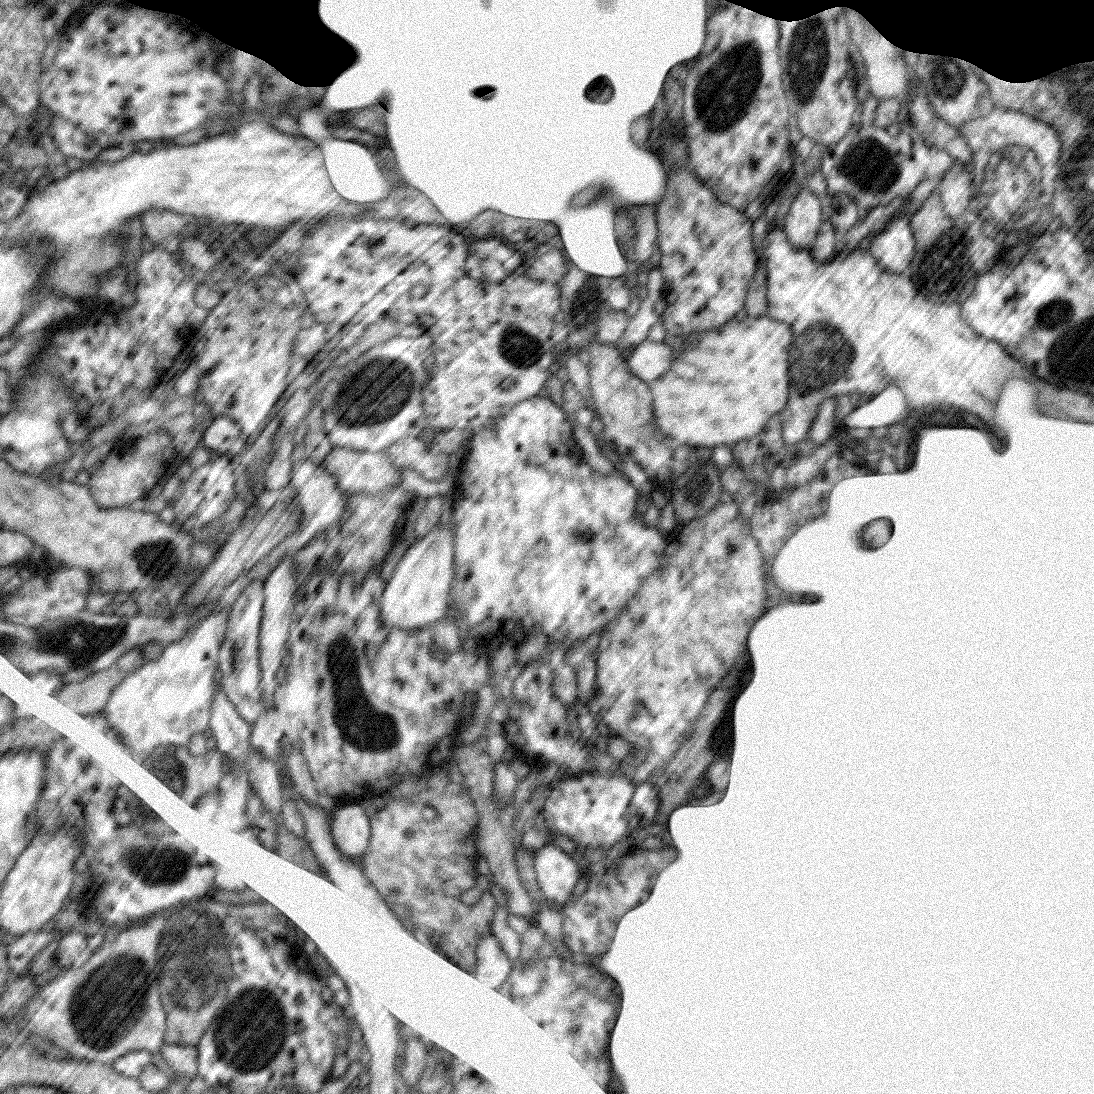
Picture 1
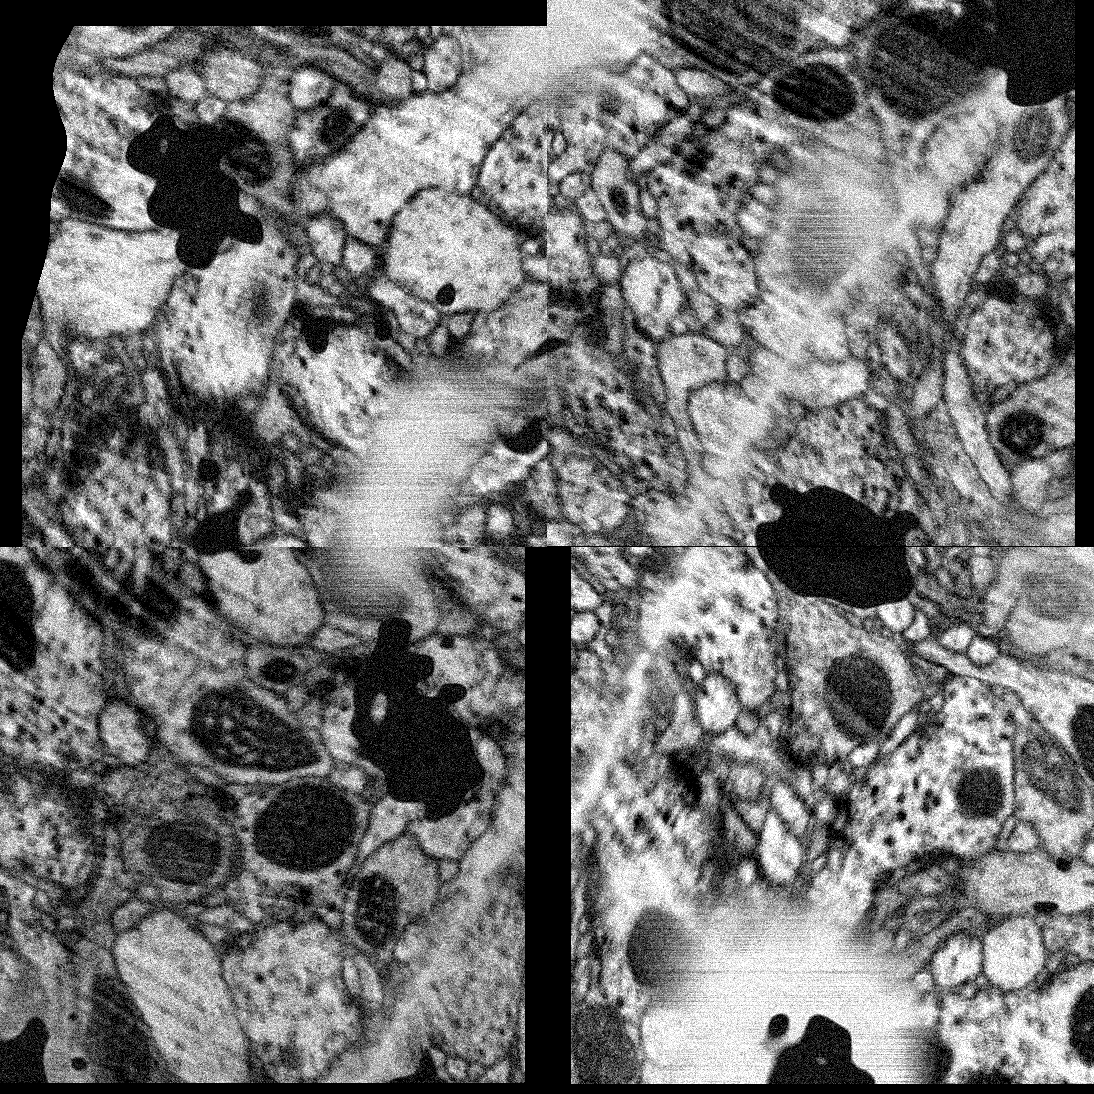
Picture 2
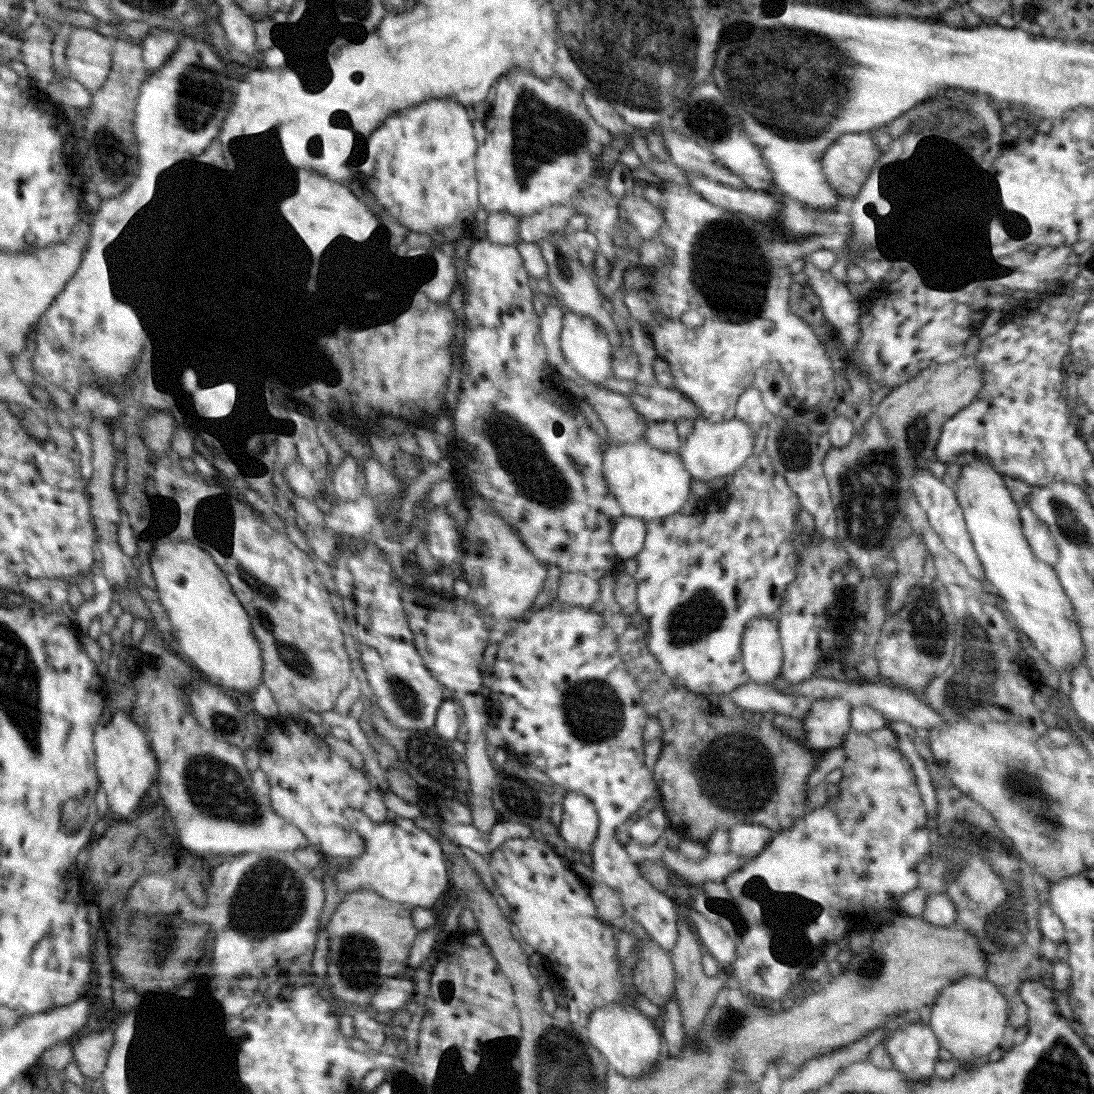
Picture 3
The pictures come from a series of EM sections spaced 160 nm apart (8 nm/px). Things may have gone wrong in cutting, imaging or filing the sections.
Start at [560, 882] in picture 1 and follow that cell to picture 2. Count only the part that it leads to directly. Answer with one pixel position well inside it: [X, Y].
[717, 703]

